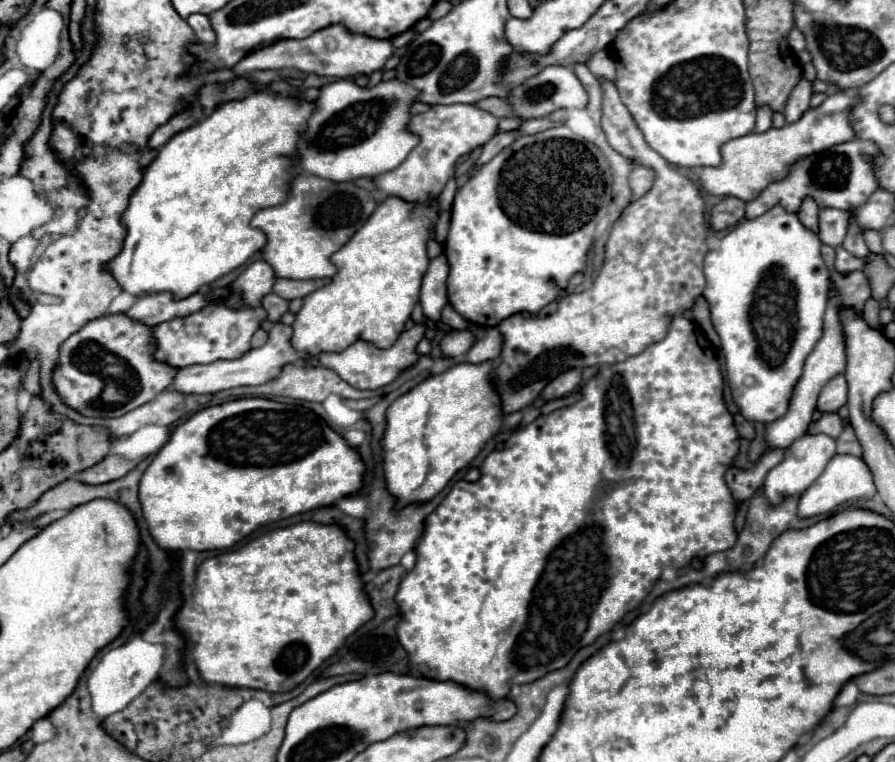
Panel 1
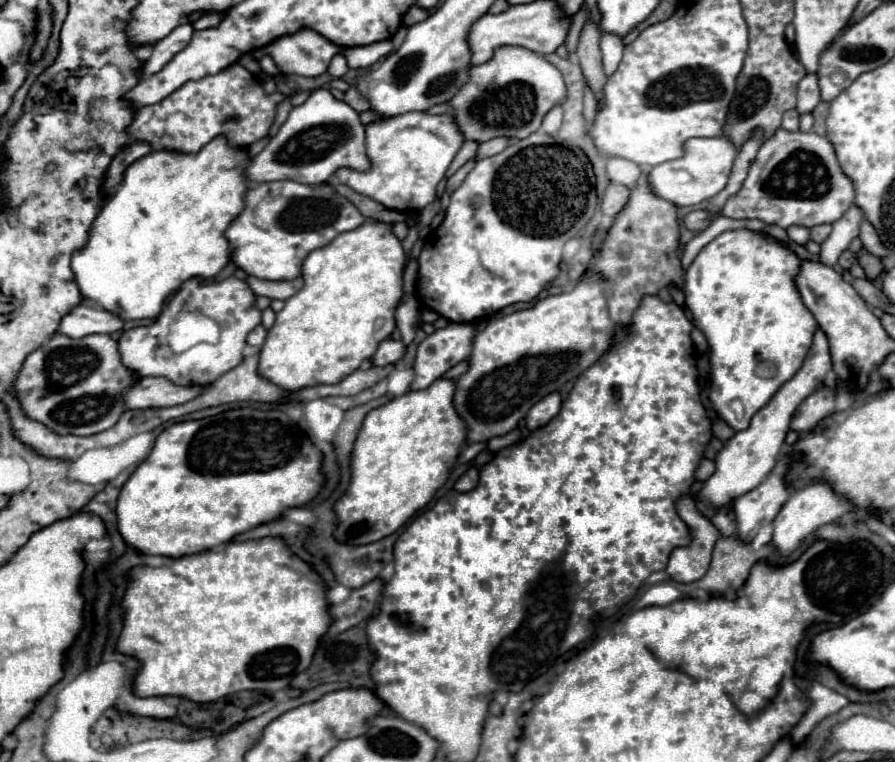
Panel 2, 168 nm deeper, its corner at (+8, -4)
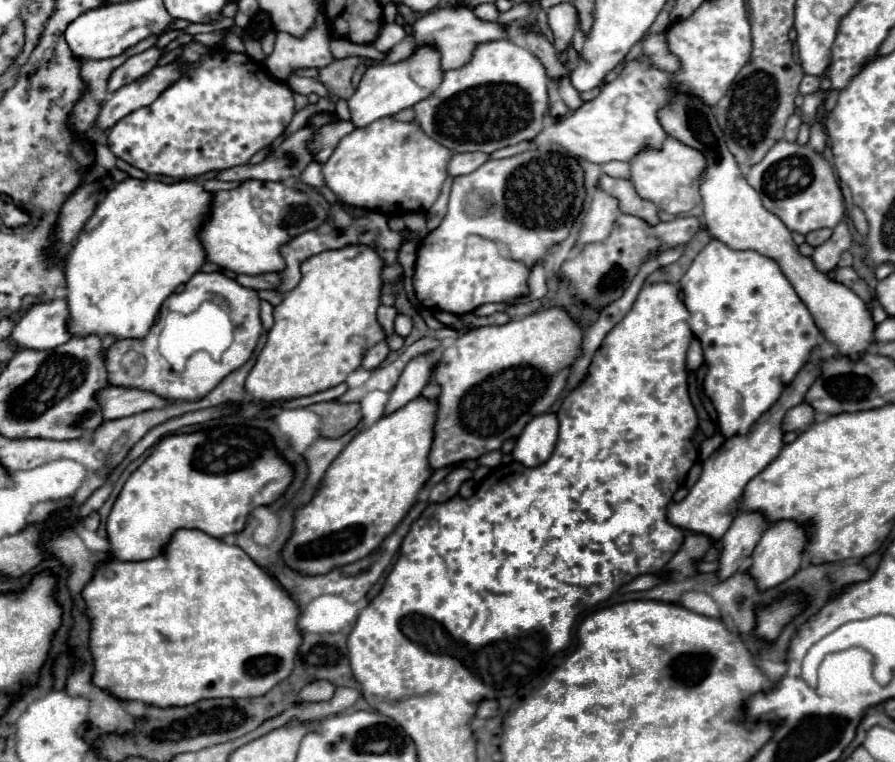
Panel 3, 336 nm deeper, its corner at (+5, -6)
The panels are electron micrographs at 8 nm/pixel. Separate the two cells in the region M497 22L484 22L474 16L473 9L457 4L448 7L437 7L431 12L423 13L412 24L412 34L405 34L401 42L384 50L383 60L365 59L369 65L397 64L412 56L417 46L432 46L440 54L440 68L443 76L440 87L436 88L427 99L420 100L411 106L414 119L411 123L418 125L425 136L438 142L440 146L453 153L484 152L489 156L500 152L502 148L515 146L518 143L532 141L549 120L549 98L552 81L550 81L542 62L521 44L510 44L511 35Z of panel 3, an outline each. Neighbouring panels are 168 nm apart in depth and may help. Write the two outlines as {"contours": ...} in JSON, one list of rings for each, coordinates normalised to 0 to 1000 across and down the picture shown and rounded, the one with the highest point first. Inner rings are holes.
{"contours":[[[[511,5],[501,9],[488,9],[482,16],[473,17],[460,31],[460,45],[453,45],[448,55],[442,56],[436,64],[429,66],[428,79],[408,77],[407,83],[412,85],[444,84],[460,73],[466,60],[483,60],[492,71],[492,89],[494,93],[515,89],[525,80],[527,67],[532,58],[547,55],[556,51],[570,51],[571,46],[566,38],[555,29],[541,29],[530,21],[528,12],[520,7]]],[[[556,51],[532,58],[523,83],[507,92],[495,93],[492,114],[487,115],[477,130],[459,139],[463,156],[459,161],[467,164],[475,178],[489,186],[492,192],[506,201],[541,199],[546,205],[559,199],[561,194],[579,188],[594,185],[613,157],[613,129],[617,106],[615,106],[606,81],[582,58],[570,58],[570,51]]]]}

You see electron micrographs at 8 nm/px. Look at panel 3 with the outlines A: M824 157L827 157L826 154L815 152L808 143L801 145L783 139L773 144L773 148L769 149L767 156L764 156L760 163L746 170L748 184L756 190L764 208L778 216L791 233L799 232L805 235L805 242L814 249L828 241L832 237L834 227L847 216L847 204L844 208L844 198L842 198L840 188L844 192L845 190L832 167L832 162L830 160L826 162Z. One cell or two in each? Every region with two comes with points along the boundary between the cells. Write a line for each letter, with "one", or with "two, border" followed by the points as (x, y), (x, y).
A: two, border (832, 229), (830, 227), (820, 227), (809, 231), (805, 235)

